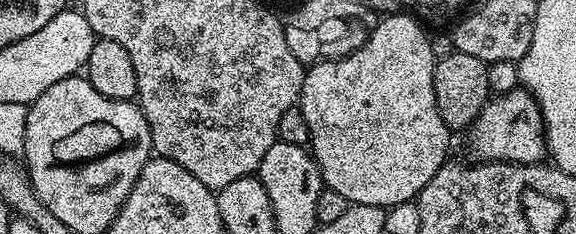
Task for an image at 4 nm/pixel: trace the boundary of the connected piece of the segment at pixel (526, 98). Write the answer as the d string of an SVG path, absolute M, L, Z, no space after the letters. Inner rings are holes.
M516 88L496 94L485 104L485 108L477 116L477 120L471 123L471 150L476 159L484 162L516 162L517 164L542 163L548 157L547 135L543 128L543 117L539 111L539 105L535 103L535 97L525 88Z

